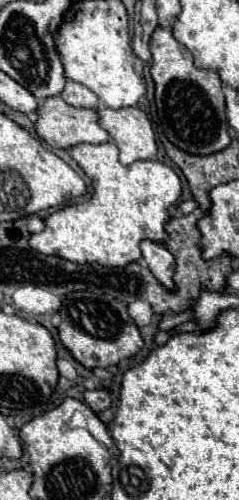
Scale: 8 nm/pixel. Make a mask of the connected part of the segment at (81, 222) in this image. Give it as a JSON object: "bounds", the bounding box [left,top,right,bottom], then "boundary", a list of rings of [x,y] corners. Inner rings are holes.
{"bounds":[30,143,182,267],"boundary":[[[80,143],[68,149],[70,157],[92,179],[92,195],[74,205],[66,205],[44,219],[44,231],[30,235],[30,247],[42,255],[56,255],[74,263],[100,263],[106,267],[126,267],[142,257],[140,241],[166,241],[164,225],[168,223],[168,207],[172,207],[182,191],[178,175],[168,165],[146,159],[132,165],[118,161],[114,143]]]}

